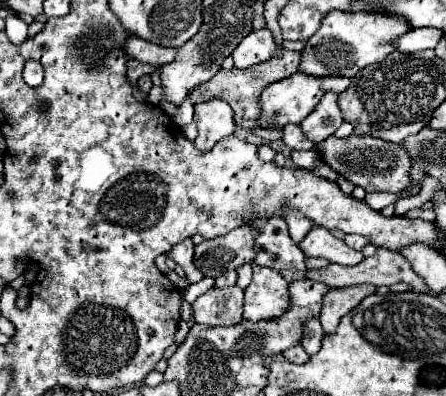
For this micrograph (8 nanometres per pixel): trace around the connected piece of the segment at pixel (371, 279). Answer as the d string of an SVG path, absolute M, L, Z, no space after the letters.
M379 248L375 256L365 258L361 264L353 268L341 268L339 264L331 264L323 270L309 270L309 280L331 284L333 288L345 288L360 284L373 286L391 286L397 282L409 284L417 292L429 292L423 280L413 272L411 264L397 252Z

